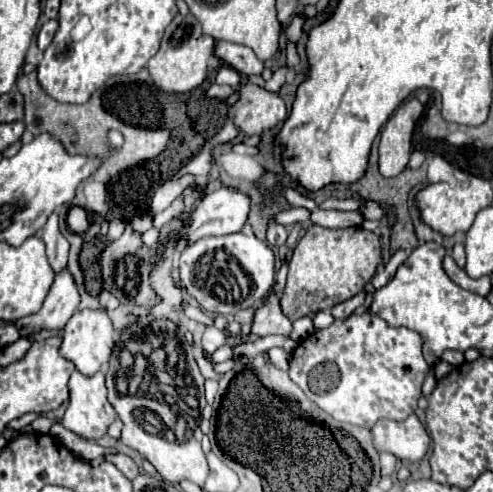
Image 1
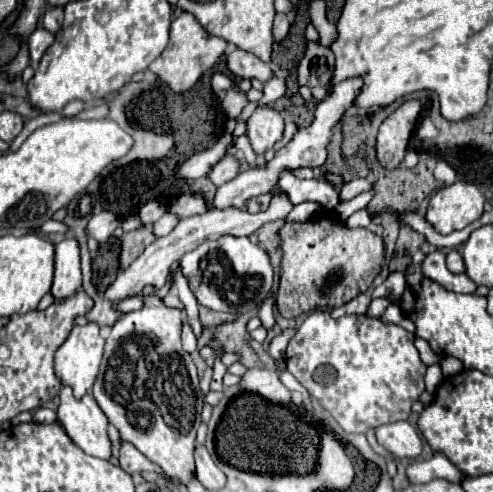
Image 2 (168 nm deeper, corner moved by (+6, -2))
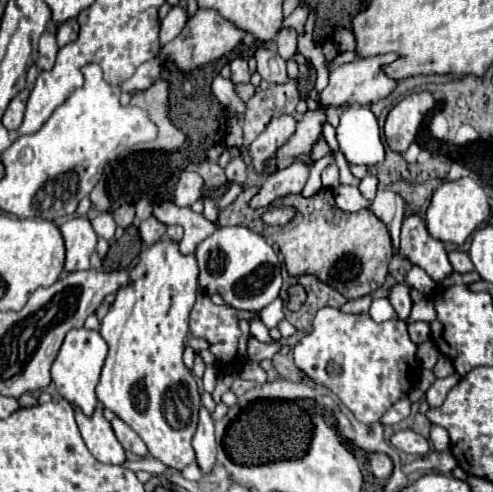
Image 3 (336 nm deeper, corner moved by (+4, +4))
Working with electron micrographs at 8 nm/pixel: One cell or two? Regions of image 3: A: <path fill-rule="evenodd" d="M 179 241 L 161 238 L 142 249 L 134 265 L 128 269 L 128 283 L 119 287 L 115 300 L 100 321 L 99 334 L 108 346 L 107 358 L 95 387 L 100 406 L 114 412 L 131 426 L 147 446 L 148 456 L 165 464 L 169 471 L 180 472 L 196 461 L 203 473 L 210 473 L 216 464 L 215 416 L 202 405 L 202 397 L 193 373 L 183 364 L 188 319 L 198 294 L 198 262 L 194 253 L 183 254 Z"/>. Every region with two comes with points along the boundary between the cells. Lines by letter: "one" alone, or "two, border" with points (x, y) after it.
A: two, border (201, 404), (198, 409), (195, 431), (191, 438), (191, 446), (196, 460)

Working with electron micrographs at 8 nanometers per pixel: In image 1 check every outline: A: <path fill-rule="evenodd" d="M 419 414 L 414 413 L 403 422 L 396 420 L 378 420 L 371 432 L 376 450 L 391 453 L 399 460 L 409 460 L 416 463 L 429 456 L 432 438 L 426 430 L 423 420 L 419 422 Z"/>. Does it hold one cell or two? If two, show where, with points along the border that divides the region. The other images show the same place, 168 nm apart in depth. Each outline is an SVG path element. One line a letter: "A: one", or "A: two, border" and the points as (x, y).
A: one

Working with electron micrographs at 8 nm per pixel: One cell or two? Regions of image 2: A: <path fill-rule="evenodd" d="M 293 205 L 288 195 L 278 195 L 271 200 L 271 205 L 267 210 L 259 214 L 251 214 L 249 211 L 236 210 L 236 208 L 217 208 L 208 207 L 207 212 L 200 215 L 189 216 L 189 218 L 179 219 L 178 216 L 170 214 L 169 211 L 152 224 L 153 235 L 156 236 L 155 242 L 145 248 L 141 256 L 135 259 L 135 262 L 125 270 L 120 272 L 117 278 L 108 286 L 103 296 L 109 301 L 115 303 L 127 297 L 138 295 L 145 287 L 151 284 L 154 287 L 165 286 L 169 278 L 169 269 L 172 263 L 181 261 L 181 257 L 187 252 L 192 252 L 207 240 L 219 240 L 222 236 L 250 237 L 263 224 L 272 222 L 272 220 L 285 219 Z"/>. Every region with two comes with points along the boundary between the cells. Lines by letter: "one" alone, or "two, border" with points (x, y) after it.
A: two, border (180, 219), (166, 235), (156, 238)

